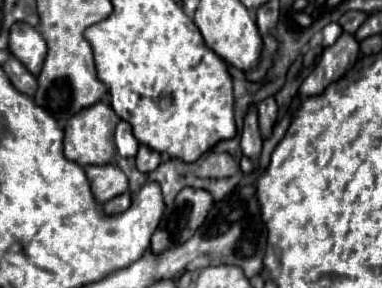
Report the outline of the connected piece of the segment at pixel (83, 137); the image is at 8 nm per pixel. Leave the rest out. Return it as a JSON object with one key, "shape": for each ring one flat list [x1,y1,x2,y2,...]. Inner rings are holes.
{"shape":[[96,102,78,114,74,114,64,128,64,156,80,166,88,164,108,164,116,154,114,148,114,128,120,122,116,112,106,102]]}

